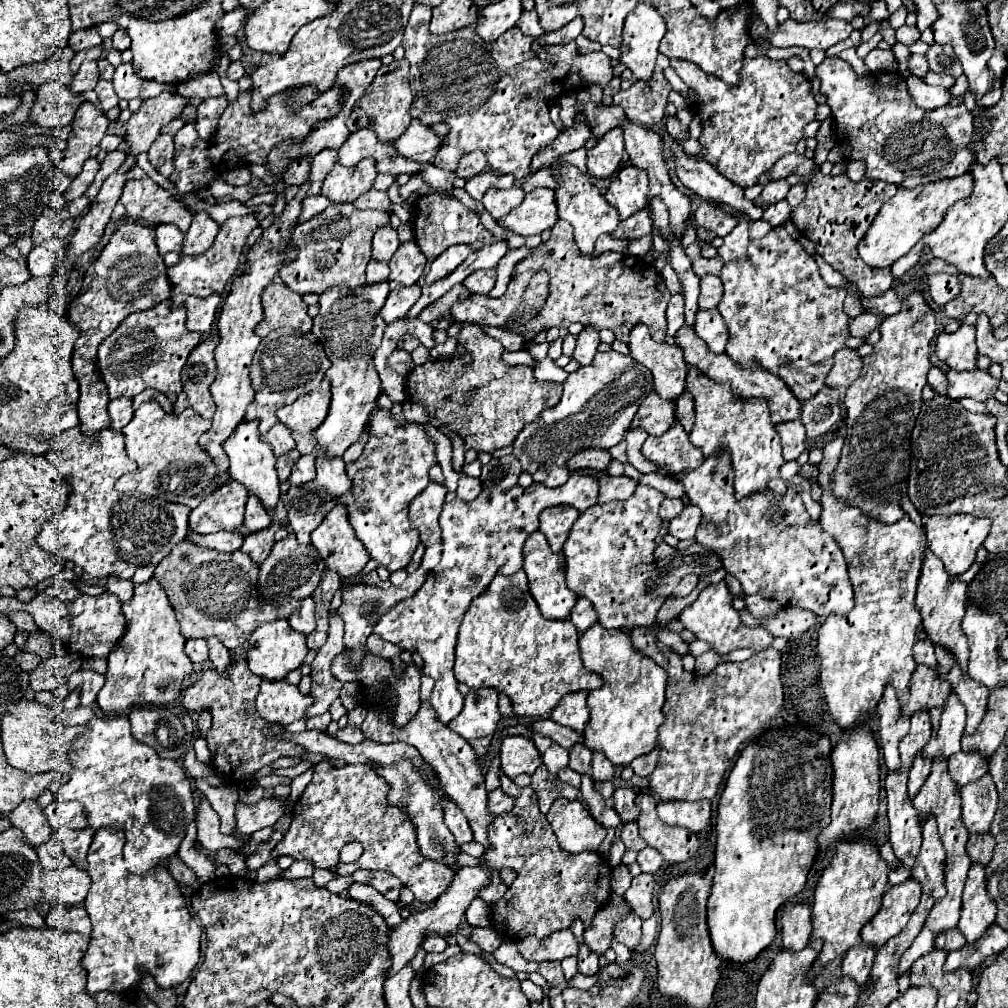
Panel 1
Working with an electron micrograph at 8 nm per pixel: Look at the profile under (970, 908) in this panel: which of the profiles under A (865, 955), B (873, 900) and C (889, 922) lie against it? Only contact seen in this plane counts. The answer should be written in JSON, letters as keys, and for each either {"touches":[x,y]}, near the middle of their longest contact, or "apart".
{"A":"apart","B":"apart","C":"apart"}

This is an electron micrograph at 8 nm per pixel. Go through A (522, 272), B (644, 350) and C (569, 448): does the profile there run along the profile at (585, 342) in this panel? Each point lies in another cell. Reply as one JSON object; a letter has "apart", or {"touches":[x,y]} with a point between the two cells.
{"A":{"touches":[592,326]},"B":"apart","C":{"touches":[591,362]}}

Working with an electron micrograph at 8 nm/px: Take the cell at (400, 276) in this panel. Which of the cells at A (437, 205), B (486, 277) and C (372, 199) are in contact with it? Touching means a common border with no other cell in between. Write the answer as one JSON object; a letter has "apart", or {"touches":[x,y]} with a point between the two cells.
{"A":{"touches":[421,250]},"B":"apart","C":"apart"}

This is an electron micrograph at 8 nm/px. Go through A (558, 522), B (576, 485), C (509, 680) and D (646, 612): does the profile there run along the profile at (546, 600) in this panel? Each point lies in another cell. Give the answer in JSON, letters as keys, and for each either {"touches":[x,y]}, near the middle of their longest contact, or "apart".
{"A":{"touches":[548,543]},"B":{"touches":[523,546]},"C":{"touches":[536,601]},"D":{"touches":[565,576]}}

